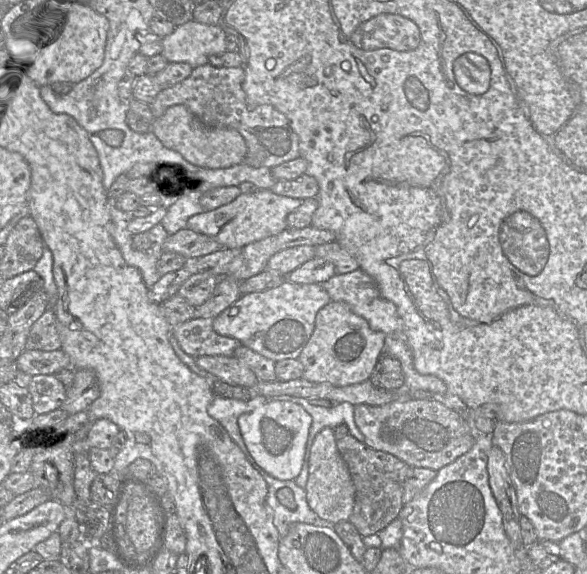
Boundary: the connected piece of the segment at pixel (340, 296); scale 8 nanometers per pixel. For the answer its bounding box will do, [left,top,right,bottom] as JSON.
[321,268,449,395]

